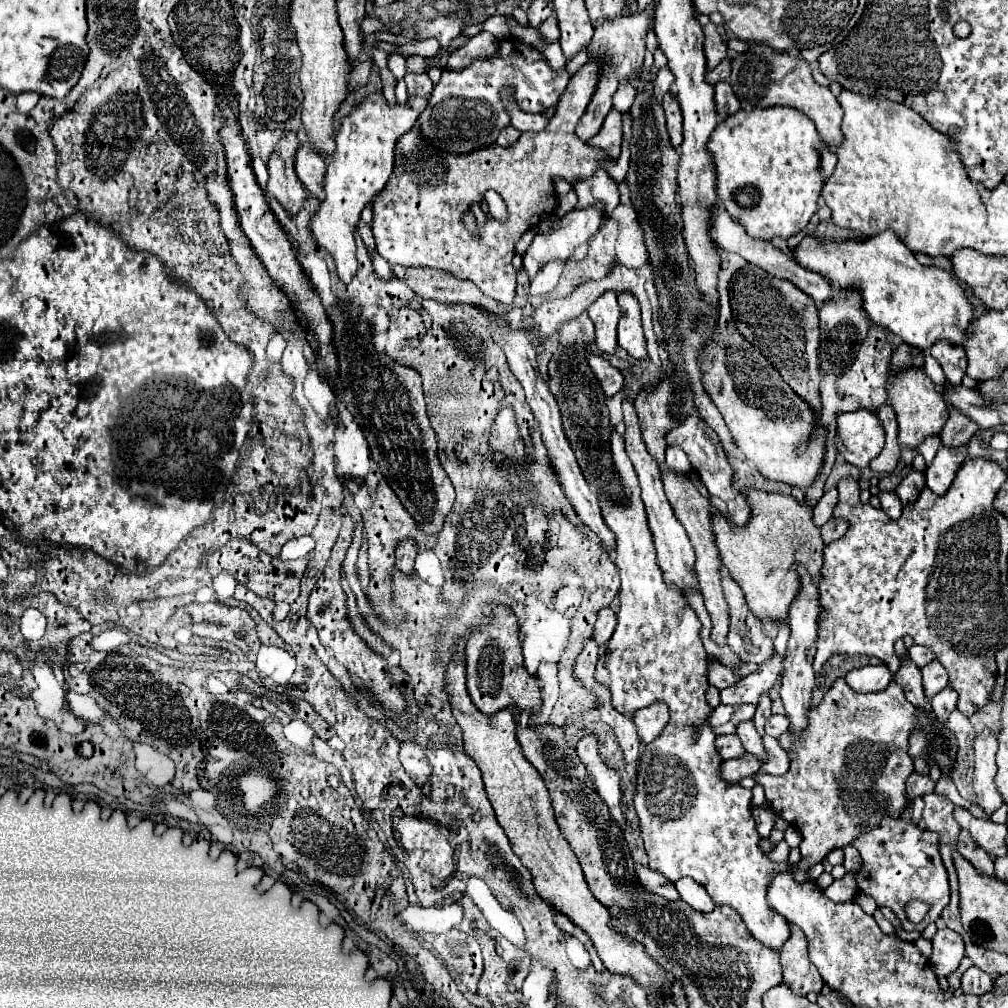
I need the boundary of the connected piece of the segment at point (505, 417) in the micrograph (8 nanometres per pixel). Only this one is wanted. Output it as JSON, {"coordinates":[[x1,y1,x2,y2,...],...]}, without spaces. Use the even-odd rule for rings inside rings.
{"coordinates":[[503,408,493,424,493,432,489,436,489,442,493,448,511,454,515,458,521,458,525,454,525,448,521,444,521,436,513,418,513,408]]}

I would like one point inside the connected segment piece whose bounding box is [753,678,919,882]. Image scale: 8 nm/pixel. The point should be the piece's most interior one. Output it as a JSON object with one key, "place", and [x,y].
{"place":[848,769]}

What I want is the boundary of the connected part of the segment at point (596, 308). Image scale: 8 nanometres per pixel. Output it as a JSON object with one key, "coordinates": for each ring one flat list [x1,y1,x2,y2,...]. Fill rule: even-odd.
{"coordinates":[[603,294,603,298,597,298,597,302,589,306,589,316,595,324,595,346,603,354,615,354,619,320,617,294]]}

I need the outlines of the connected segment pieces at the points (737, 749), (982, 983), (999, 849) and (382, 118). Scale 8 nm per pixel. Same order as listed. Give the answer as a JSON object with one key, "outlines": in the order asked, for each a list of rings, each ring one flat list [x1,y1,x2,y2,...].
{"outlines":[[[725,734,725,736,717,736,717,742,715,742,719,754,723,760,731,760,731,758,739,758,745,748,743,744,739,742,739,736,737,734]],[[975,966,969,968,969,970,963,974,963,978,961,978,961,990,963,990,965,994,981,996,981,994,985,994,985,990,987,990,989,986,991,986,991,976,985,974,985,972,981,972,981,970,975,970]],[[955,808,955,820,961,828,965,828,973,840,991,856,1005,856,1005,836,1007,836,1007,824,995,824,991,820,973,818,965,808]],[[373,92,365,96,349,116,341,120,337,132,337,150,331,156,325,176,327,198,321,202,319,212,311,218,311,232,319,246,323,246,337,264,339,278,349,284,357,272,355,258,355,226,359,222,361,210,383,190,393,166,393,148,399,136,409,132,419,118,419,110,407,104,389,104,383,92]]]}

